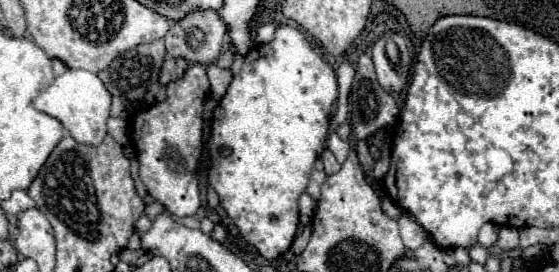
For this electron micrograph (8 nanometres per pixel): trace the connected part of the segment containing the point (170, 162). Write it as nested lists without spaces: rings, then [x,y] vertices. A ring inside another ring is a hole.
[[[190,64],[188,70],[172,80],[166,86],[166,100],[150,106],[148,110],[138,112],[132,122],[130,122],[130,132],[132,132],[132,142],[136,148],[136,158],[140,162],[140,180],[146,188],[146,192],[166,206],[166,210],[172,216],[194,216],[196,210],[200,208],[200,190],[198,182],[194,182],[196,176],[196,166],[202,154],[202,112],[204,112],[204,100],[210,94],[210,82],[206,76],[206,66],[202,64]]]

